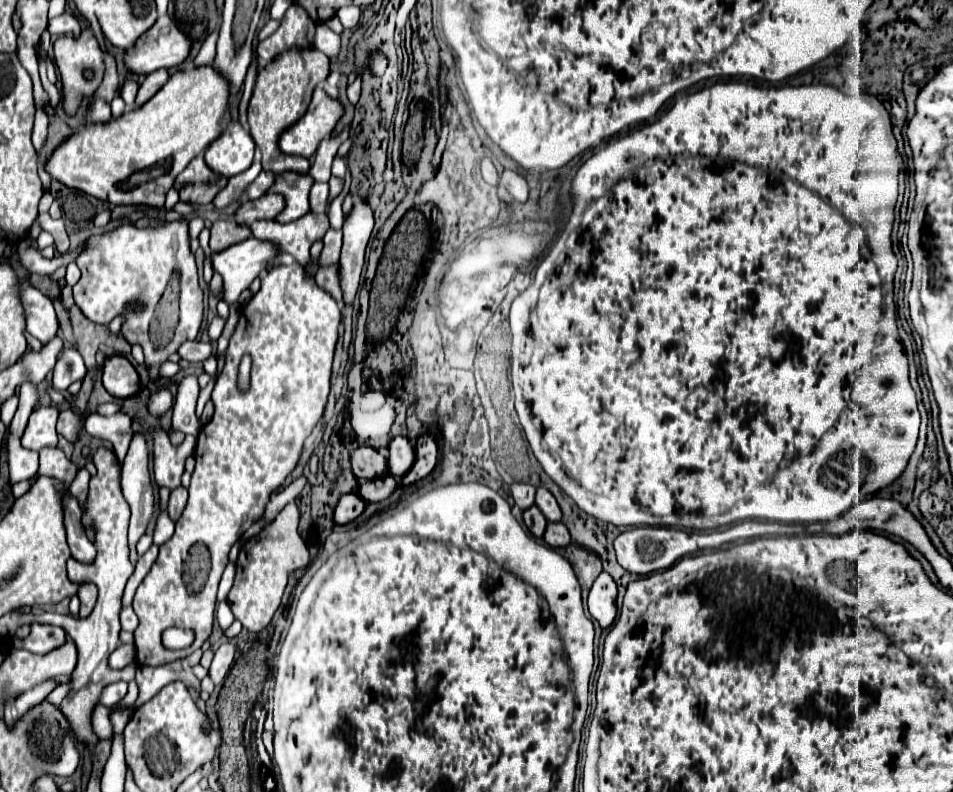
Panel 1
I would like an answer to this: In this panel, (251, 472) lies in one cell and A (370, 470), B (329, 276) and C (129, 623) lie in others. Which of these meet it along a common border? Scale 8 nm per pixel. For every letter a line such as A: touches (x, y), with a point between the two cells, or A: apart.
A: apart
B: touches (327, 292)
C: touches (138, 620)

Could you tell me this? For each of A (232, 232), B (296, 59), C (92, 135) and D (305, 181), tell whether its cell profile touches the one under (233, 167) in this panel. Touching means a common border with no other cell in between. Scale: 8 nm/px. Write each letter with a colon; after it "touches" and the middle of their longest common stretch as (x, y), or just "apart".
A: apart
B: touches (252, 138)
C: touches (217, 137)
D: apart

